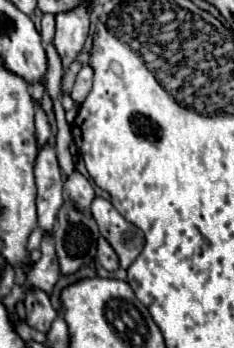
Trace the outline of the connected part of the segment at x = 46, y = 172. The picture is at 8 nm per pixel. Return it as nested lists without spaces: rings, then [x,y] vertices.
[[[52,141],[48,147],[42,147],[36,157],[34,167],[36,177],[36,207],[38,207],[38,225],[44,229],[44,233],[52,233],[56,223],[56,213],[62,207],[64,195],[62,195],[62,173],[56,161],[56,151]]]

